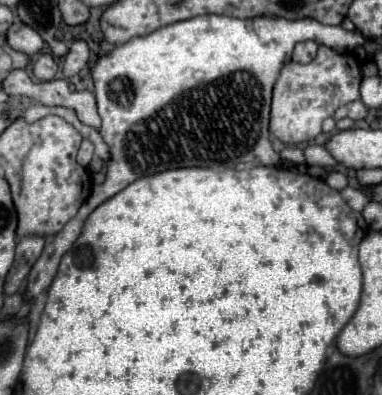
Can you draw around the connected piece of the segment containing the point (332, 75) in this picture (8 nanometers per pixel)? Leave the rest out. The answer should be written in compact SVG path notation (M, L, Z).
M326 46L318 48L318 56L310 64L288 62L282 68L282 74L274 86L272 110L270 110L270 134L274 134L276 138L280 138L286 144L304 144L304 142L316 138L322 132L322 122L328 116L334 116L338 106L354 102L360 98L360 94L358 94L360 82L362 82L362 74L360 74L358 60L352 54L338 54Z

